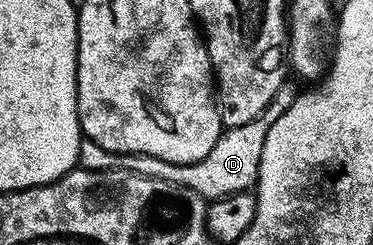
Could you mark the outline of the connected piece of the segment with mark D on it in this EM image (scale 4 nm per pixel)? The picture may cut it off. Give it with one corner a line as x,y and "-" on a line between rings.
286,82
278,86
274,98
270,98
268,105
250,122
242,126
224,128
216,137
214,146
206,158
202,158
193,164
171,164
162,158
144,156
138,154
124,154
122,152
108,152
102,146
98,146
87,138
80,142
79,167
86,170
130,170
134,174
142,174
146,178
162,178
166,182
174,182
178,186
186,186
194,190
205,201
223,200
230,194
247,192
255,189
256,179
260,176
260,163
264,160
264,147
269,147
270,137
273,135
278,118
290,110
290,106
296,101
298,88
292,82

